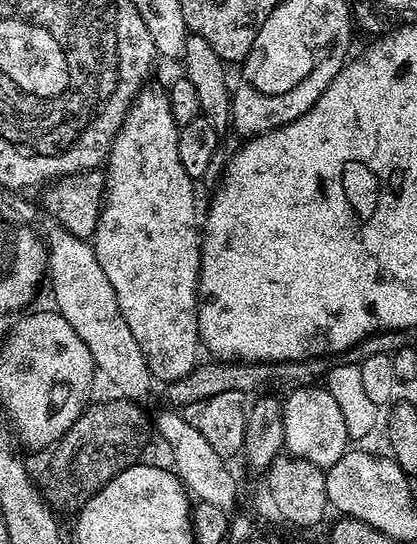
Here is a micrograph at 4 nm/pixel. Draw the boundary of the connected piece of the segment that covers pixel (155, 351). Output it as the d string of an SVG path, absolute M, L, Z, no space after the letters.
M145 87L137 94L129 110L125 113L123 123L115 135L113 144L109 146L109 156L107 164L104 166L105 172L105 194L101 203L101 213L98 215L97 226L94 229L91 238L91 244L95 255L98 257L99 265L103 267L103 272L107 275L108 282L111 283L112 290L115 291L115 297L118 299L119 311L127 326L131 327L131 332L135 341L139 343L143 359L150 369L152 376L159 382L172 383L183 379L194 368L199 365L197 356L203 353L201 336L199 335L199 323L197 322L197 276L201 274L201 243L199 236L199 221L197 225L197 197L193 194L195 181L187 175L183 169L183 164L179 159L179 127L171 115L169 107L169 98L164 92L161 93L152 87Z

